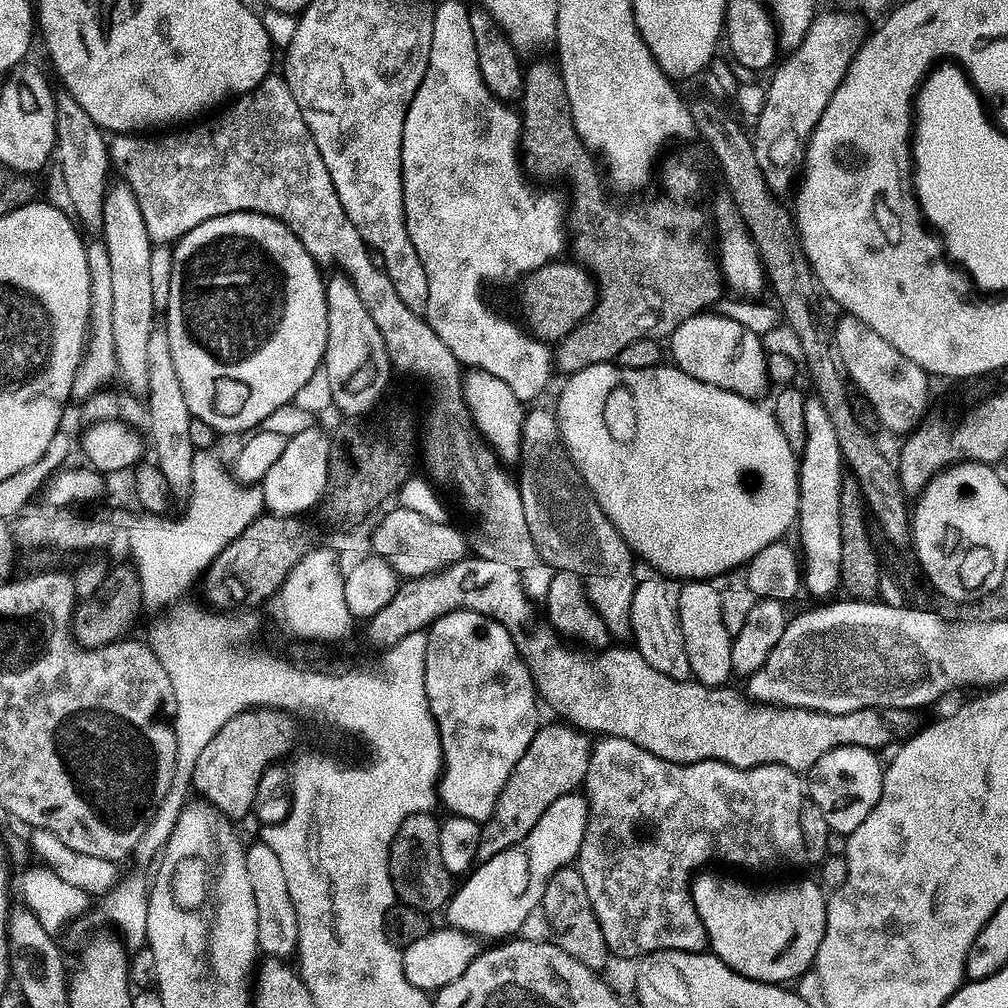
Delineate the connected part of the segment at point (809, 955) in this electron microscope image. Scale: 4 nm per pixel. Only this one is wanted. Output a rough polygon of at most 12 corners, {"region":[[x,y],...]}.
{"region":[[695,877],[711,955],[763,984],[813,971],[819,883]]}

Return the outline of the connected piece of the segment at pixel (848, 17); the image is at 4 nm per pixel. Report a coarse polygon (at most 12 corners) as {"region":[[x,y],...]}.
{"region":[[817,15],[775,69],[752,139],[773,195],[813,132],[866,38]]}

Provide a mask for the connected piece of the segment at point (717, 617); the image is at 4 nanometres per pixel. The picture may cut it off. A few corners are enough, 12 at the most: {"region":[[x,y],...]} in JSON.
{"region":[[710,582],[679,589],[693,679],[733,679],[734,637]]}

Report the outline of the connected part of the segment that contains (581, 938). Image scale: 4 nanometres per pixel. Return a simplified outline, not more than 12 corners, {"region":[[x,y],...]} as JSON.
{"region":[[579,869],[556,872],[541,908],[555,943],[592,971],[610,953]]}

